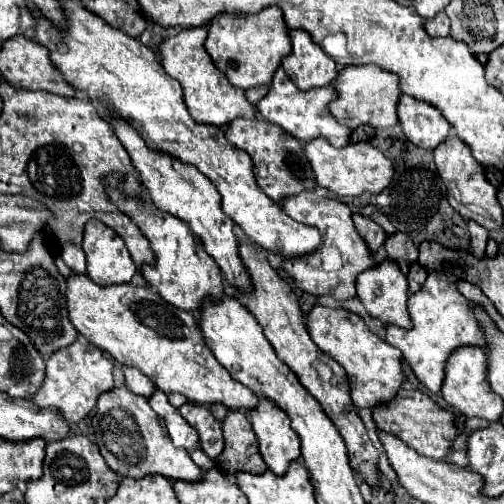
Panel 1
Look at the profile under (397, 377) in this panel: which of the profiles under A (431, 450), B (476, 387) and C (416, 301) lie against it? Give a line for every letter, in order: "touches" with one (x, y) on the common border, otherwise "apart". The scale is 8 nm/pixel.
A: touches (388, 402)
B: apart
C: touches (395, 347)

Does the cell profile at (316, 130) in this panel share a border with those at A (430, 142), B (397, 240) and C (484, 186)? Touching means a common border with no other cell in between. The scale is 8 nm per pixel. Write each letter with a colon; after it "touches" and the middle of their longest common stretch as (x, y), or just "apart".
A: apart
B: apart
C: apart

